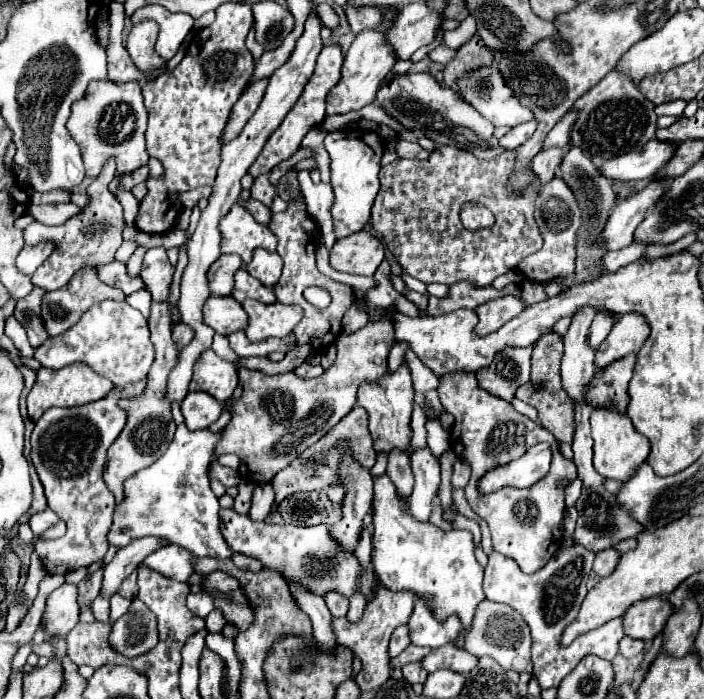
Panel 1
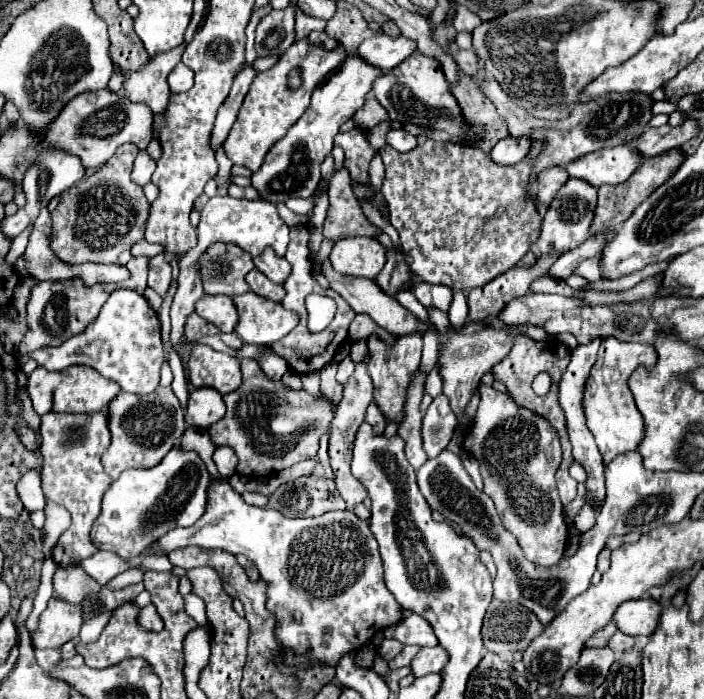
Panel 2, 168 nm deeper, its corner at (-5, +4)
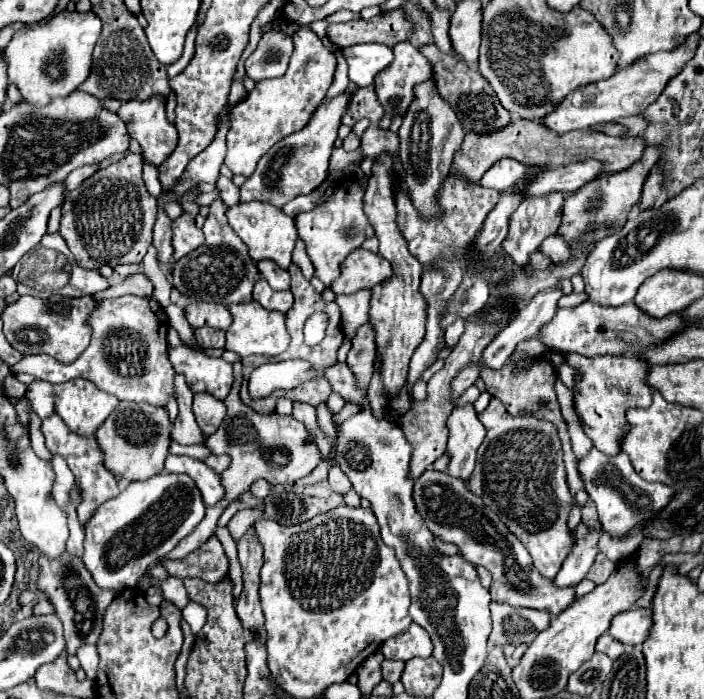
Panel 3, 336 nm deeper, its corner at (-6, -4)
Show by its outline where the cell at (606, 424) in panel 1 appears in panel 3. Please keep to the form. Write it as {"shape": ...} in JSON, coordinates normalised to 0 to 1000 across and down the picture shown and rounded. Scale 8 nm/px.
{"shape":[[[810,506],[804,515],[813,526],[818,526],[815,546],[815,584],[824,598],[824,607],[832,624],[844,632],[849,644],[858,649],[881,647],[881,624],[892,612],[889,587],[892,584],[920,584],[926,578],[926,558],[918,552],[915,541],[920,532],[920,521],[909,512],[869,512],[869,509],[847,509],[835,512],[827,506]]]}

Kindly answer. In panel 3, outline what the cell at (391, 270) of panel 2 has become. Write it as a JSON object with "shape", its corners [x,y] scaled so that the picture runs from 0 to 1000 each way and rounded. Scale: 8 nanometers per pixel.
{"shape":[[[540,220],[540,226],[531,226],[528,252],[523,255],[517,278],[517,303],[526,312],[534,338],[540,343],[540,366],[545,366],[560,383],[557,398],[528,412],[528,429],[526,429],[526,461],[534,469],[534,495],[537,504],[543,506],[543,546],[551,569],[560,569],[577,546],[580,518],[605,478],[605,452],[608,452],[608,435],[602,423],[597,423],[599,381],[582,363],[577,352],[580,346],[574,343],[563,320],[565,300],[557,278],[557,266],[563,266],[563,249],[557,249],[557,232],[563,232],[557,220]]]}

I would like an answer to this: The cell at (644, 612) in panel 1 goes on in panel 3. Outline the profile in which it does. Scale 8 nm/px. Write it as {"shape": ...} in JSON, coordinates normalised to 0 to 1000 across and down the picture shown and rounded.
{"shape":[[[901,870],[875,878],[869,884],[864,904],[884,921],[912,921],[920,913],[923,896],[926,896],[926,873]]]}

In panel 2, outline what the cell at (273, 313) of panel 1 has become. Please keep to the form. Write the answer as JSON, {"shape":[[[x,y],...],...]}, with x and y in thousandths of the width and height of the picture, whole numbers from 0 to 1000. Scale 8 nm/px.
{"shape":[[[348,418],[331,426],[339,443],[339,464],[334,475],[348,492],[379,495],[408,481],[425,461],[425,449],[413,449],[396,432],[376,429],[362,418]]]}

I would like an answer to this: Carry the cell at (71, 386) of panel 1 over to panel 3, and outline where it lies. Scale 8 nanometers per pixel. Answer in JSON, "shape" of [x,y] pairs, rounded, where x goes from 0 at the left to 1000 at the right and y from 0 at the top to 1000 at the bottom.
{"shape":[[[105,541],[91,549],[71,549],[71,546],[48,544],[37,558],[37,569],[57,598],[68,598],[71,592],[80,589],[88,595],[94,609],[105,621],[114,621],[114,624],[131,624],[168,578],[165,567],[139,558],[131,546],[125,546],[119,541]]]}

